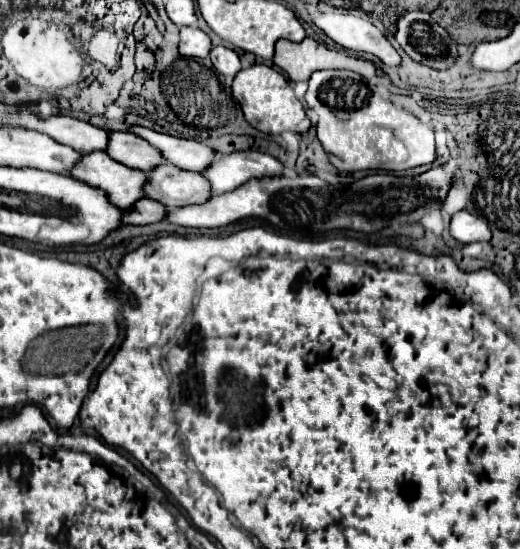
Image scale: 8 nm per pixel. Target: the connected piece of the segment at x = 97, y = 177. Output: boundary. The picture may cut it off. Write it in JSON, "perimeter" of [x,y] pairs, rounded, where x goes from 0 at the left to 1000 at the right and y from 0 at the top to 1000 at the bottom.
{"perimeter":[[[181,277],[162,281],[162,288],[142,302],[138,324],[208,346],[208,357],[223,375],[254,379],[258,368],[281,357],[277,332],[285,332],[285,313],[246,306],[215,291],[204,277]]]}

